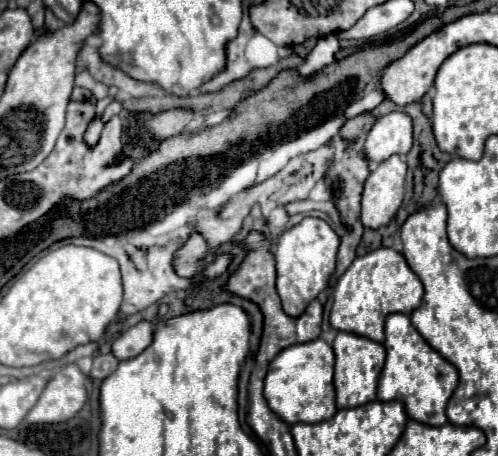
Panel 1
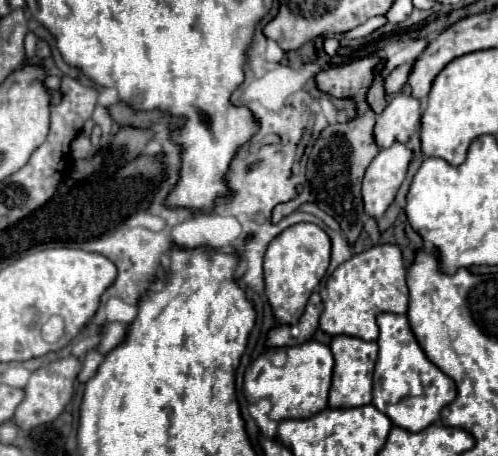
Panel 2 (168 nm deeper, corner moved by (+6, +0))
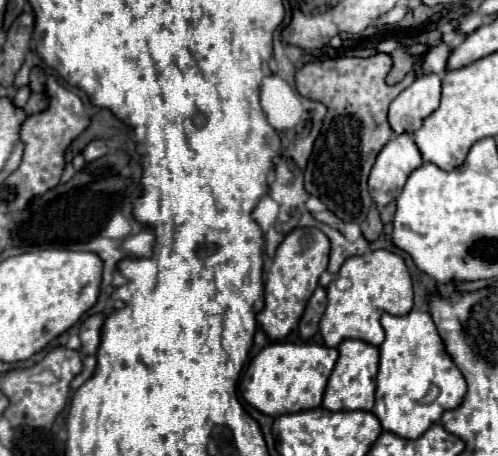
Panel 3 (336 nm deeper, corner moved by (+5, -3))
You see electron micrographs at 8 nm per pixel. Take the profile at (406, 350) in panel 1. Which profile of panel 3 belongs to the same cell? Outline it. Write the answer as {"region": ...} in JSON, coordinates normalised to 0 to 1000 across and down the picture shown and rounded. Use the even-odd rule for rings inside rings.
{"region":[[[825,682],[809,695],[793,695],[773,686],[765,695],[765,713],[773,721],[773,748],[761,761],[765,792],[757,818],[757,862],[753,886],[757,901],[745,906],[761,919],[765,936],[781,950],[793,950],[809,963],[837,963],[849,954],[869,928],[878,928],[890,901],[922,893],[930,884],[938,844],[926,814],[914,805],[906,779],[890,761],[890,743],[878,730],[878,717],[857,682]],[[861,844],[878,844],[886,866],[865,888],[841,884],[861,857]]]}

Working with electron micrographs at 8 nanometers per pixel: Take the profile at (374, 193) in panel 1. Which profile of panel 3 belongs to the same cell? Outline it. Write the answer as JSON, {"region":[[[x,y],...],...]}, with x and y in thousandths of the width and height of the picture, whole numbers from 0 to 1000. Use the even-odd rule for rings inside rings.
{"region":[[[825,292],[789,296],[769,331],[757,340],[757,353],[741,384],[741,423],[753,436],[757,454],[773,454],[801,428],[825,375],[849,362],[845,336],[829,309]]]}

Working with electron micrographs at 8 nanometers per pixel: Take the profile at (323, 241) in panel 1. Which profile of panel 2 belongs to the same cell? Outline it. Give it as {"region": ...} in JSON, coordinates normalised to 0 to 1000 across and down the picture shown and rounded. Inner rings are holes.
{"region":[[[590,491],[558,513],[530,561],[530,623],[534,649],[546,667],[550,693],[562,711],[594,711],[610,684],[610,671],[643,623],[647,605],[655,601],[663,579],[663,522],[659,513],[635,491]]]}

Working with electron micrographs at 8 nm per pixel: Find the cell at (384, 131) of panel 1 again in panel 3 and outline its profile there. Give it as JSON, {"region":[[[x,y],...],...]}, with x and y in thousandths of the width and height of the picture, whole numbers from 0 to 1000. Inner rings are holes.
{"region":[[[873,160],[841,164],[781,235],[781,270],[793,292],[829,292],[849,261],[882,235],[886,173]]]}

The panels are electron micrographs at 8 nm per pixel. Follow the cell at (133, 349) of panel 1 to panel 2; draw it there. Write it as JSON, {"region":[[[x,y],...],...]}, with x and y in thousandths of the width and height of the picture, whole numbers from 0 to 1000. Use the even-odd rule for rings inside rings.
{"region":[[[221,706],[209,719],[209,741],[205,741],[201,759],[197,759],[197,772],[201,776],[221,772],[221,763],[233,763],[237,754],[245,754],[249,741],[253,741],[253,711],[245,711],[245,706]]]}

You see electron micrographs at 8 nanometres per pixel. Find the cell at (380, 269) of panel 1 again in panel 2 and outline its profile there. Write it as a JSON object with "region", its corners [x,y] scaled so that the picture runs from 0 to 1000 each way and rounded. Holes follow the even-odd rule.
{"region":[[[759,535],[711,566],[687,575],[655,618],[651,684],[643,693],[643,719],[663,732],[699,732],[727,746],[755,746],[759,715],[755,693],[763,684],[815,689],[819,684],[819,627],[815,583],[803,544],[791,535]]]}

